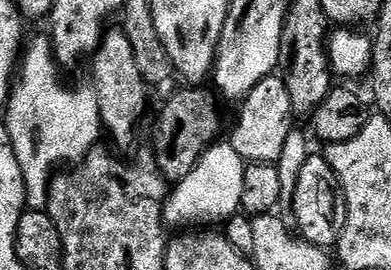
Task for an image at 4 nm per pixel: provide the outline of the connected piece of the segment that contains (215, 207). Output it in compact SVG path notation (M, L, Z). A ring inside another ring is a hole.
M218 141L205 148L200 159L168 192L163 204L163 219L166 224L221 225L226 219L241 211L243 193L242 177L247 164L235 153L232 142Z

